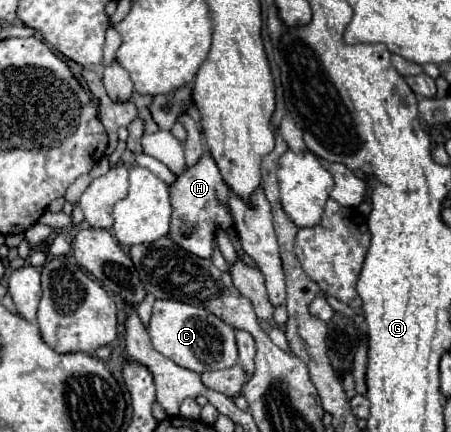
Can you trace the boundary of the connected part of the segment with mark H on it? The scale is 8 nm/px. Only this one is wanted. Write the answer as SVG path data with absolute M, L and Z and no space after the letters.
M209 153L201 157L201 161L193 167L189 167L177 181L171 185L171 231L169 237L175 239L179 247L185 251L191 251L193 255L199 255L203 259L209 259L213 253L213 239L215 239L215 227L227 229L233 219L225 207L225 201L229 195L227 185L223 183L223 177L211 159Z

